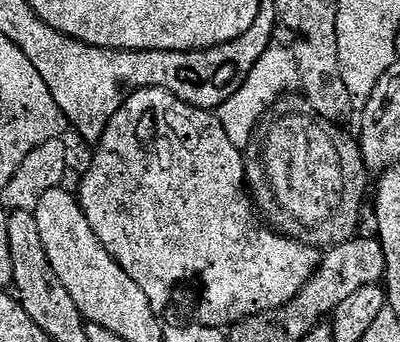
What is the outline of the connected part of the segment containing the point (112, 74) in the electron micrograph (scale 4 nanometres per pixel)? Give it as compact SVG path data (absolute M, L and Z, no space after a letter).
M57 28L47 30L47 79L49 92L53 94L57 105L61 108L73 127L73 130L84 138L87 144L95 144L95 134L103 134L105 128L111 123L111 118L127 102L130 94L138 90L148 90L156 86L162 90L168 90L170 94L176 94L182 102L191 98L191 56L189 52L177 52L176 50L106 50L85 44L76 38L65 36L57 32Z

